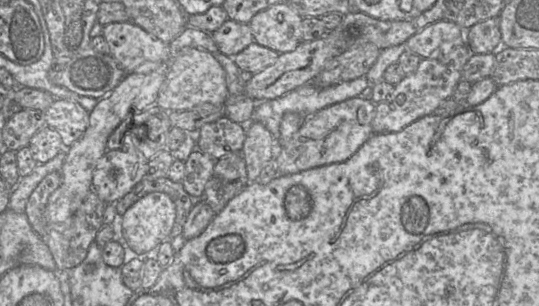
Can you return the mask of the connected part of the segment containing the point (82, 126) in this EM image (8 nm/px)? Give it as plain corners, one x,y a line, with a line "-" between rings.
55,99
45,110
46,125
61,137
63,148
71,147
79,140
89,126
89,112
80,104

